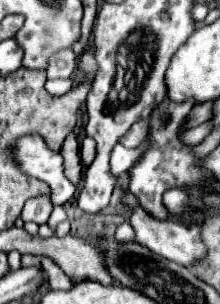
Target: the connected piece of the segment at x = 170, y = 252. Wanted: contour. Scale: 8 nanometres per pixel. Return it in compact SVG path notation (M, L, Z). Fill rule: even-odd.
M123 190L123 204L129 208L129 224L135 230L135 240L139 244L151 248L151 252L155 252L167 260L173 260L177 264L183 264L183 266L189 266L195 258L203 256L203 244L199 240L199 226L197 224L183 226L173 220L155 220L151 216L147 216L147 212L141 208L139 200L129 190Z

